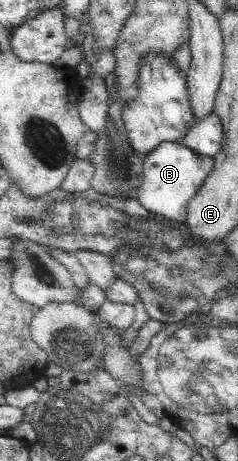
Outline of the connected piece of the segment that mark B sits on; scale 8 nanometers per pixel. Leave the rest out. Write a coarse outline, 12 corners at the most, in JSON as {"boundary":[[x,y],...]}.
{"boundary":[[183,143],[144,157],[136,198],[185,224],[213,166]]}

